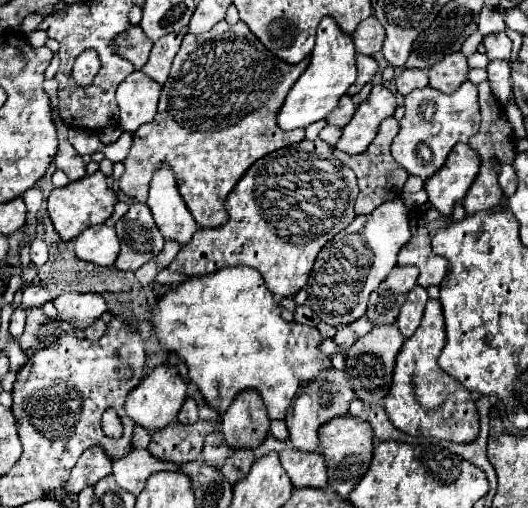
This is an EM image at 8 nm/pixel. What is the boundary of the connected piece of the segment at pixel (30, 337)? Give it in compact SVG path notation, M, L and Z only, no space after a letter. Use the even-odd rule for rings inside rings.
M35 307L27 311L27 325L25 325L23 335L19 337L19 343L23 351L31 357L35 351L55 343L55 339L59 339L61 333L63 333L61 321L45 317L43 311Z

